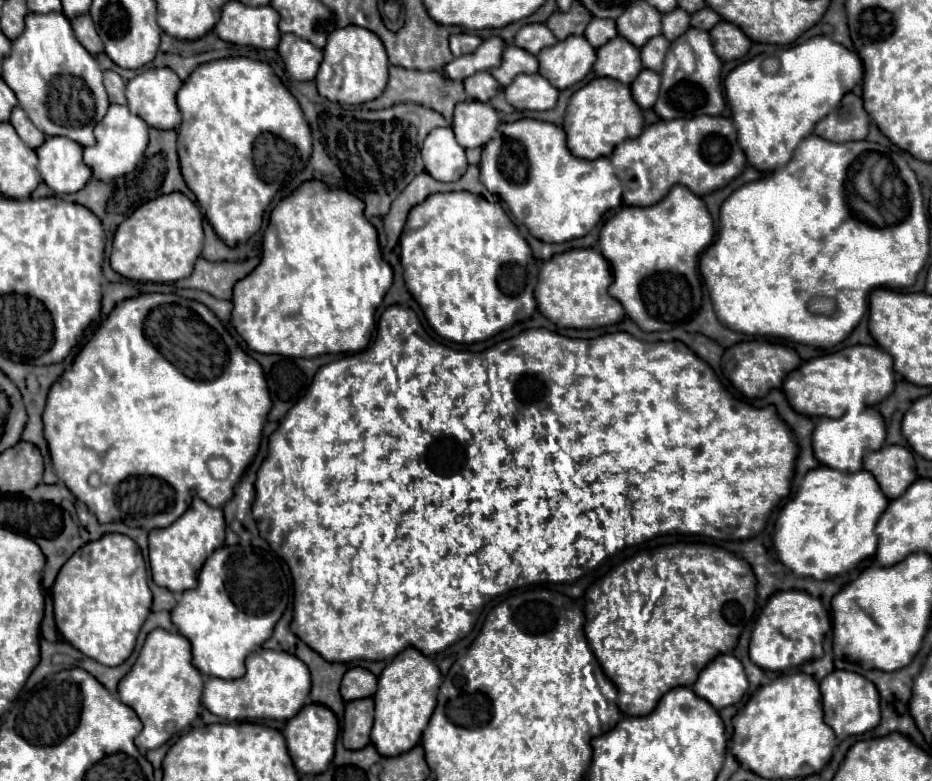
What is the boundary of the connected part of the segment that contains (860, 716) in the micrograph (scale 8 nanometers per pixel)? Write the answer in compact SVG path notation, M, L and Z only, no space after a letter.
M832 671L820 681L824 721L834 729L838 739L848 735L860 735L874 729L880 723L880 695L872 681L852 671Z

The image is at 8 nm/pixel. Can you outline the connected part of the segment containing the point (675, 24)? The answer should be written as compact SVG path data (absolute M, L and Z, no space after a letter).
M674 9L672 13L662 15L662 35L668 37L668 41L678 39L688 27L690 27L690 15L684 13L684 9Z

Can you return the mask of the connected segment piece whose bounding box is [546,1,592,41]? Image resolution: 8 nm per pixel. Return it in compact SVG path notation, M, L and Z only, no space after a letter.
M574 1L570 11L552 13L550 19L546 21L546 25L548 25L548 29L552 29L556 39L562 41L564 37L570 37L570 35L582 35L590 19L592 19L592 13L588 13L588 9L584 9L584 5L580 5L580 1Z

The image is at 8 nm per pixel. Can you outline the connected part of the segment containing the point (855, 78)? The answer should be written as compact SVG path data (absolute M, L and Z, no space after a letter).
M812 37L806 43L778 51L774 57L778 59L778 69L772 73L764 71L768 55L762 53L736 67L724 81L740 147L748 163L760 171L786 165L798 143L812 133L824 113L834 111L840 99L852 91L864 75L860 57L826 37Z

